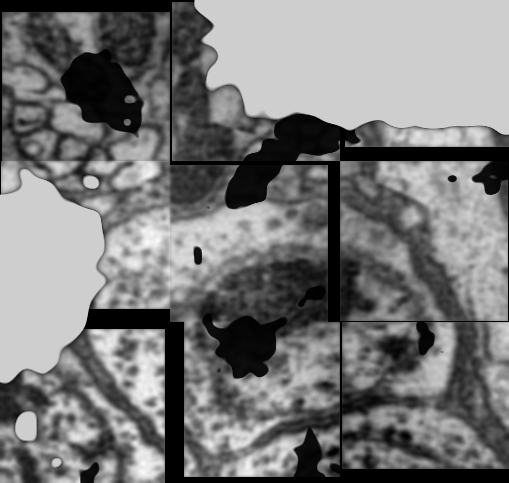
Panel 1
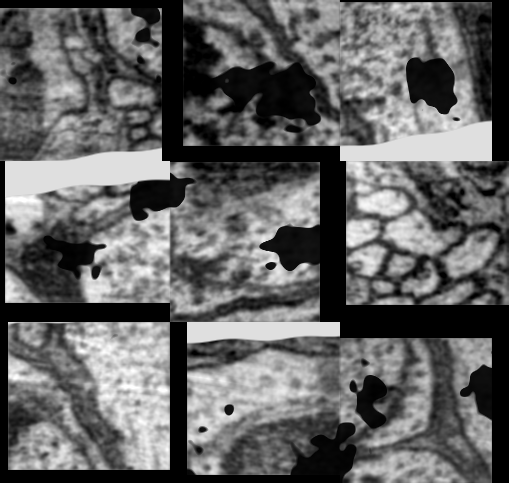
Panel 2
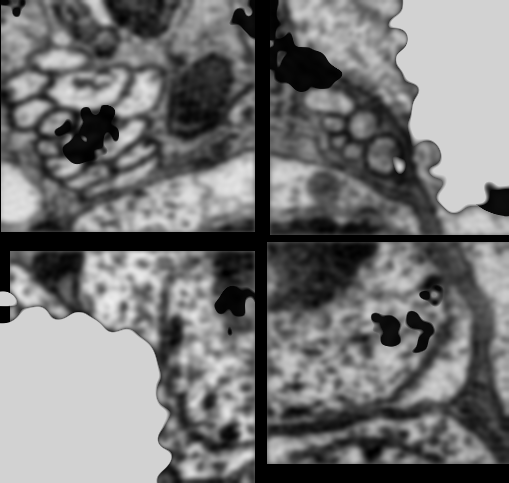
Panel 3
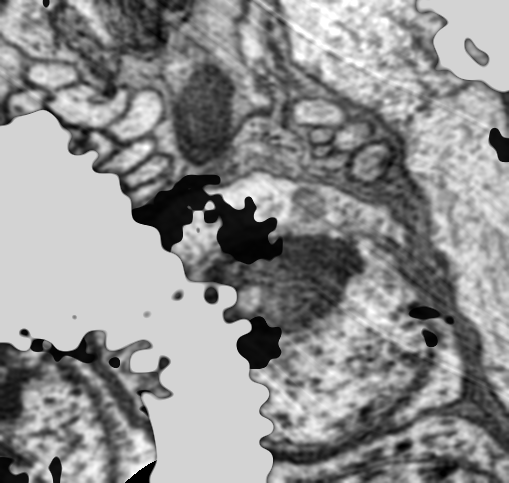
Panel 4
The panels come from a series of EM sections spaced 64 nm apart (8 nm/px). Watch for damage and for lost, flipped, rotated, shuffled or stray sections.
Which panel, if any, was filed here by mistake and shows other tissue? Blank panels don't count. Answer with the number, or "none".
none

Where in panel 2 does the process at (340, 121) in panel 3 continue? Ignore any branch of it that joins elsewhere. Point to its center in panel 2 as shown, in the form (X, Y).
(135, 117)

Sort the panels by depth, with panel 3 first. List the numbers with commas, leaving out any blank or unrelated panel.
3, 4, 2, 1

